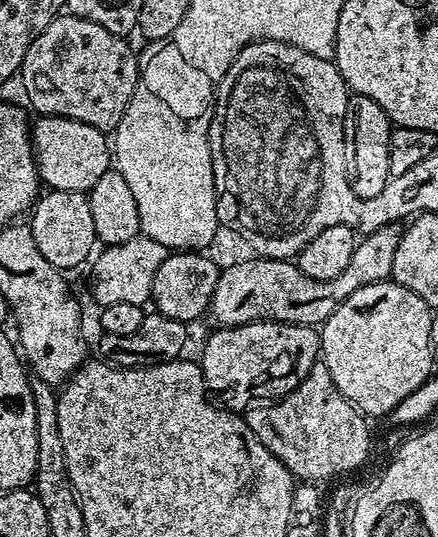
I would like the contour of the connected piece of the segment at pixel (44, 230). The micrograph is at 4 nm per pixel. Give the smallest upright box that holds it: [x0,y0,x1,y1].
[30,190,98,273]

